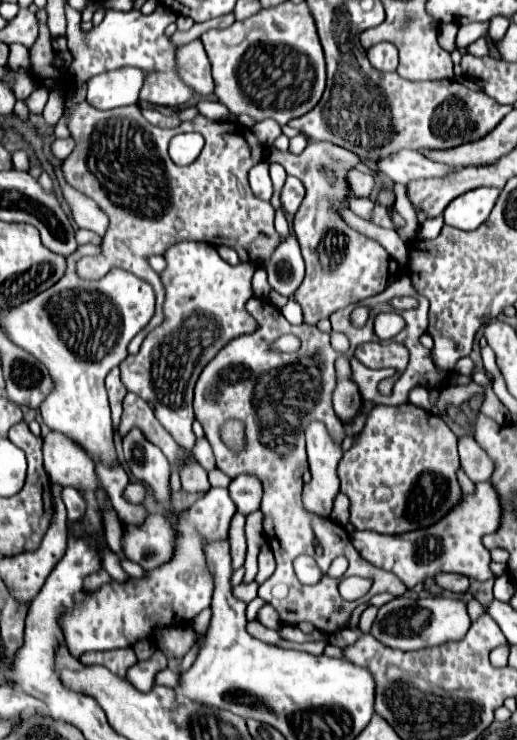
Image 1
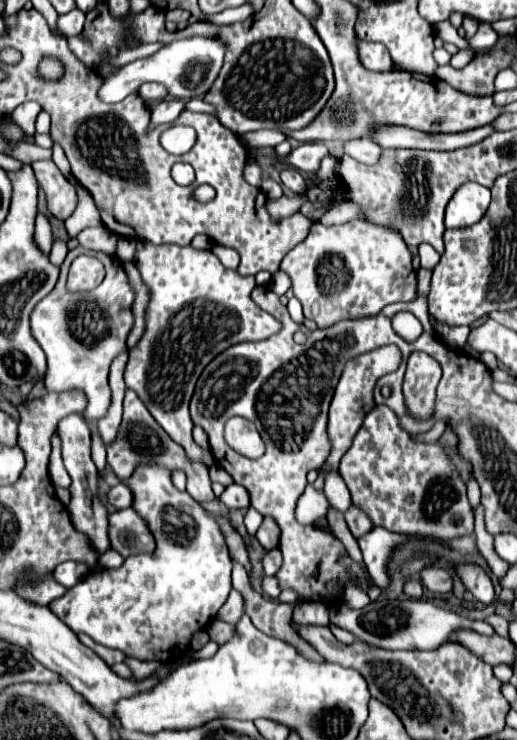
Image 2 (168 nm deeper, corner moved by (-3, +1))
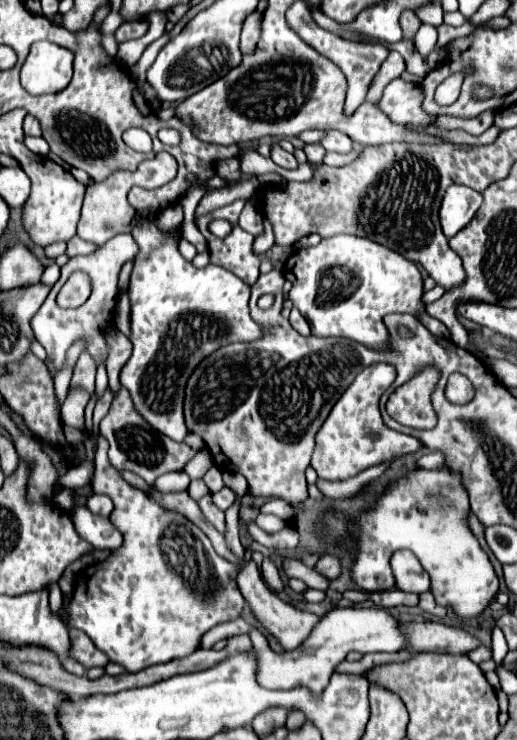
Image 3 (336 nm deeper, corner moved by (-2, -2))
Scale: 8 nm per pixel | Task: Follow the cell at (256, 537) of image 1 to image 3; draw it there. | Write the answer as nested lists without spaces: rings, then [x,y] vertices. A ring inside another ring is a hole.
[[[270,498],[266,504],[260,506],[260,512],[276,514],[276,516],[284,516],[284,514],[286,514],[286,502],[280,500],[280,498]]]

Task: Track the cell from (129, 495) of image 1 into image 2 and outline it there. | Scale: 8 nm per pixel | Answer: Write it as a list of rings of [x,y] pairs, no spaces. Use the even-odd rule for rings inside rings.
[[[119,483],[109,491],[109,501],[117,509],[127,509],[127,507],[133,505],[133,493],[125,483]]]

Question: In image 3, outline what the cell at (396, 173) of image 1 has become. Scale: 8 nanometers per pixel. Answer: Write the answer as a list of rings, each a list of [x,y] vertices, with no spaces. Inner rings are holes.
[[[328,130],[326,136],[320,140],[320,144],[330,152],[340,152],[340,154],[348,154],[352,150],[352,140],[340,130]]]

